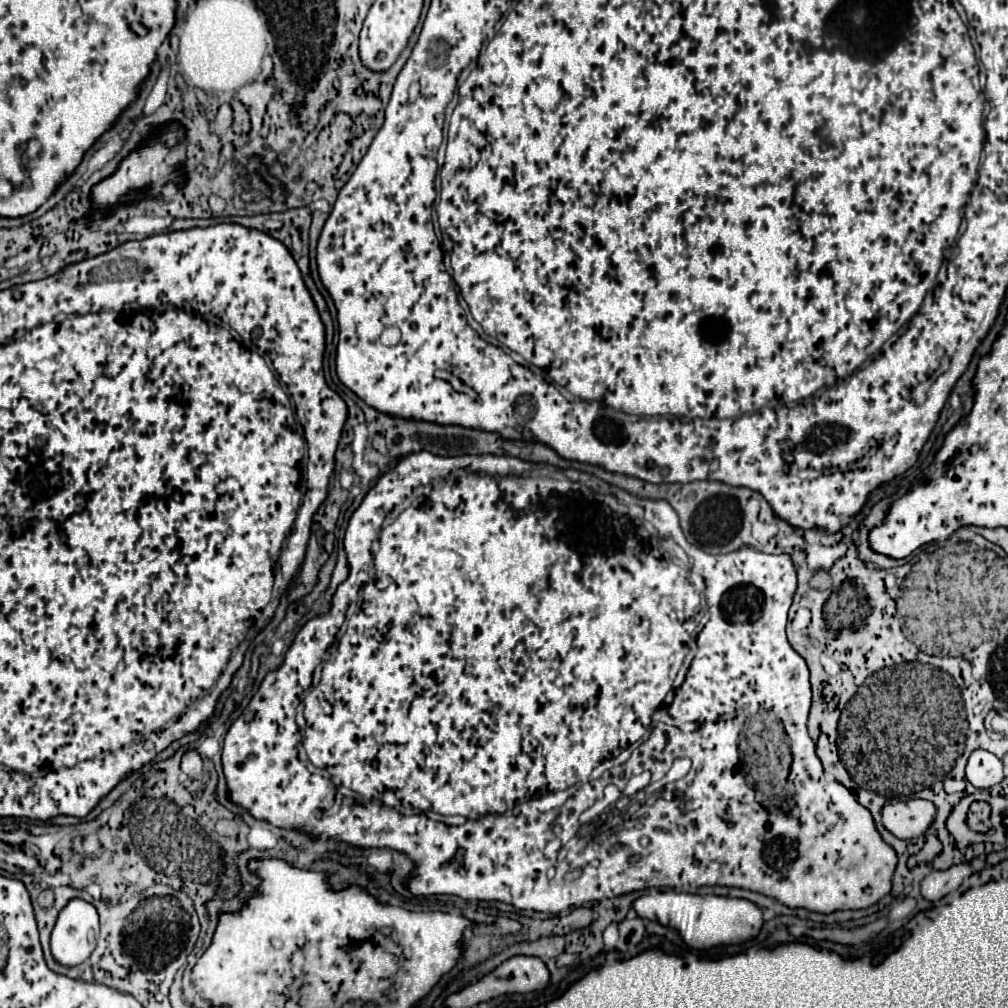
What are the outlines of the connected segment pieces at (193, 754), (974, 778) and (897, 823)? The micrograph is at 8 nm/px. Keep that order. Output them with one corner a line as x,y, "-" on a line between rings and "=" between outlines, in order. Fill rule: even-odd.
186,751
184,755
182,755
182,771
188,775
188,777
192,777
192,779
196,779
198,775
200,775
200,771
202,771
202,759
200,759
200,755
198,755
198,751
=
976,749
966,765
966,779
980,789
988,789
1004,779
1002,773
1002,761
992,755
990,751
=
924,799
886,803
882,807
882,825
898,839
914,839
926,833
934,815
934,805

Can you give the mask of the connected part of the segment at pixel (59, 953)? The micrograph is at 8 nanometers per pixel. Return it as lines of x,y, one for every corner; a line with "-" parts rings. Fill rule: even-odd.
70,899
60,911
50,947
60,965
78,965
90,957
96,947
98,911
84,899

